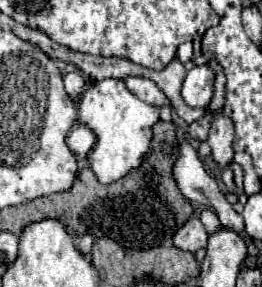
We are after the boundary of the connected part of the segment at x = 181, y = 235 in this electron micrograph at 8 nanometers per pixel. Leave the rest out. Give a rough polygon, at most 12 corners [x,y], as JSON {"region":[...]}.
{"region":[[198,217],[184,223],[174,245],[190,253],[206,247],[208,235]]}

